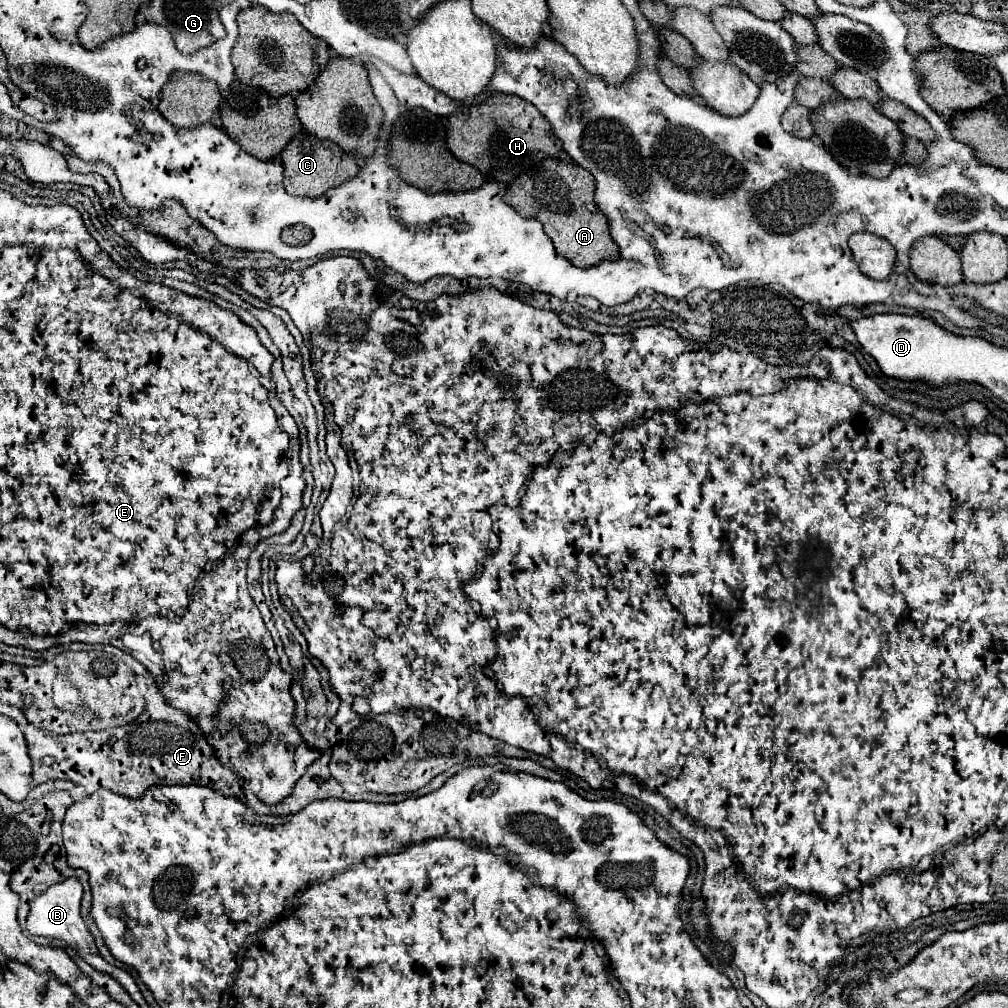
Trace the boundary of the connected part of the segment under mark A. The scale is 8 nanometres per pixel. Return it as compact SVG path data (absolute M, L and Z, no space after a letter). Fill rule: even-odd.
M543 158L535 170L517 176L509 184L505 202L511 204L523 218L539 220L545 234L553 240L559 256L579 268L587 268L605 258L615 260L619 256L617 244L607 228L607 218L593 202L593 192L595 180L585 168L561 158Z

